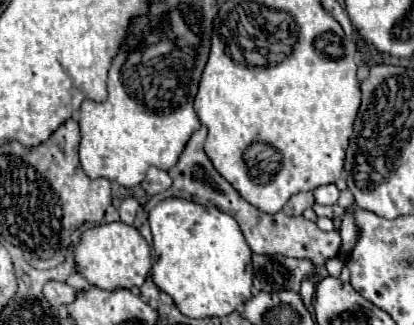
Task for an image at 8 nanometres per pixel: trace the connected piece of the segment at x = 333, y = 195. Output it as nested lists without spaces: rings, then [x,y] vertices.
[[[323,185],[313,191],[317,205],[335,205],[339,199],[339,189],[335,185]]]

